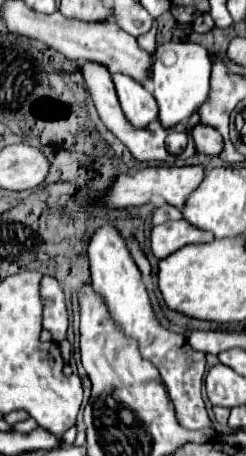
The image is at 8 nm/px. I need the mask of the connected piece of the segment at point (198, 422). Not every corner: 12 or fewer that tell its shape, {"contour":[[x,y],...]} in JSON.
{"contour":[[112,225],[90,237],[92,285],[160,371],[186,429],[214,427],[206,355],[156,321]]}

